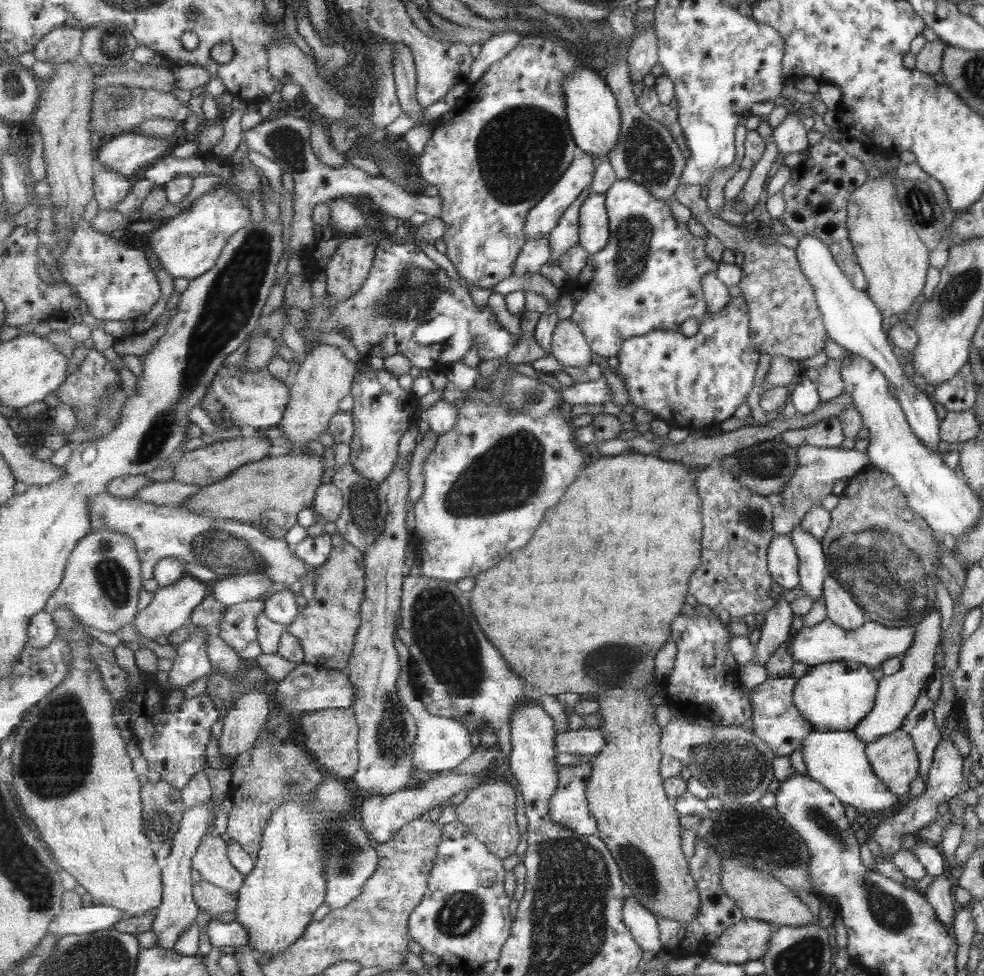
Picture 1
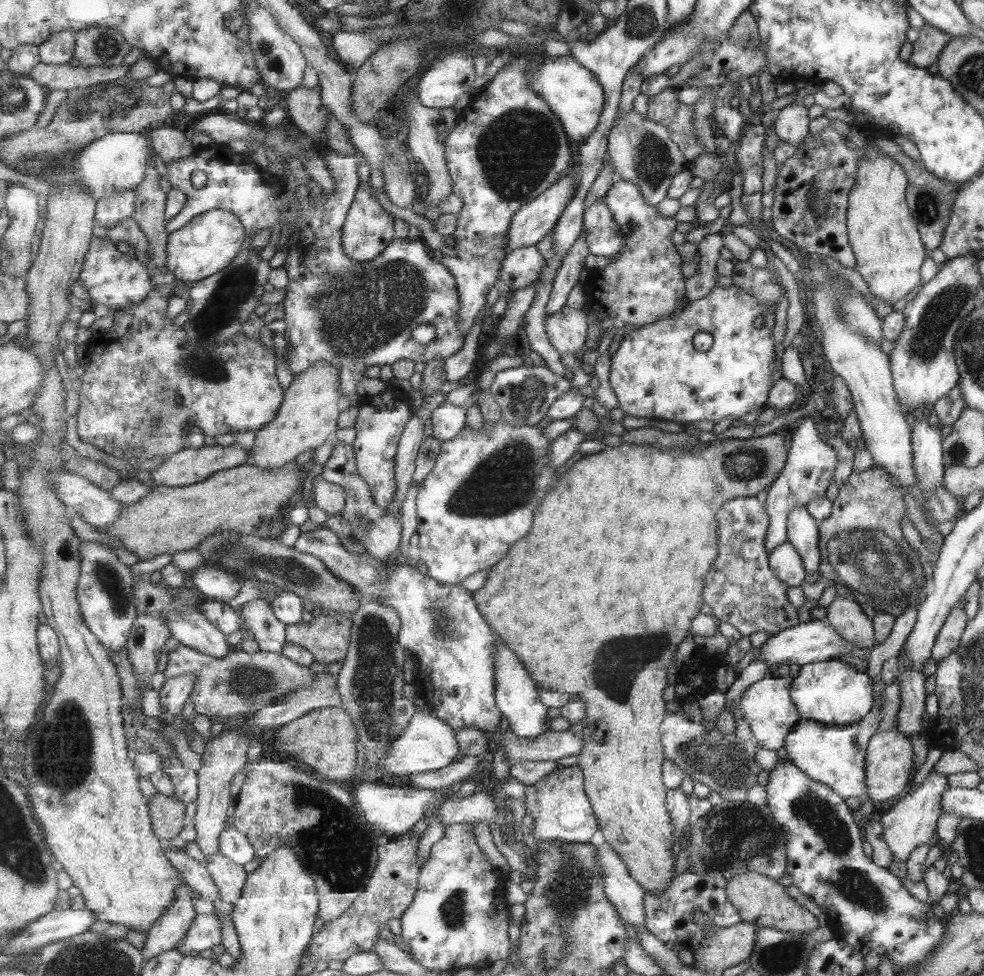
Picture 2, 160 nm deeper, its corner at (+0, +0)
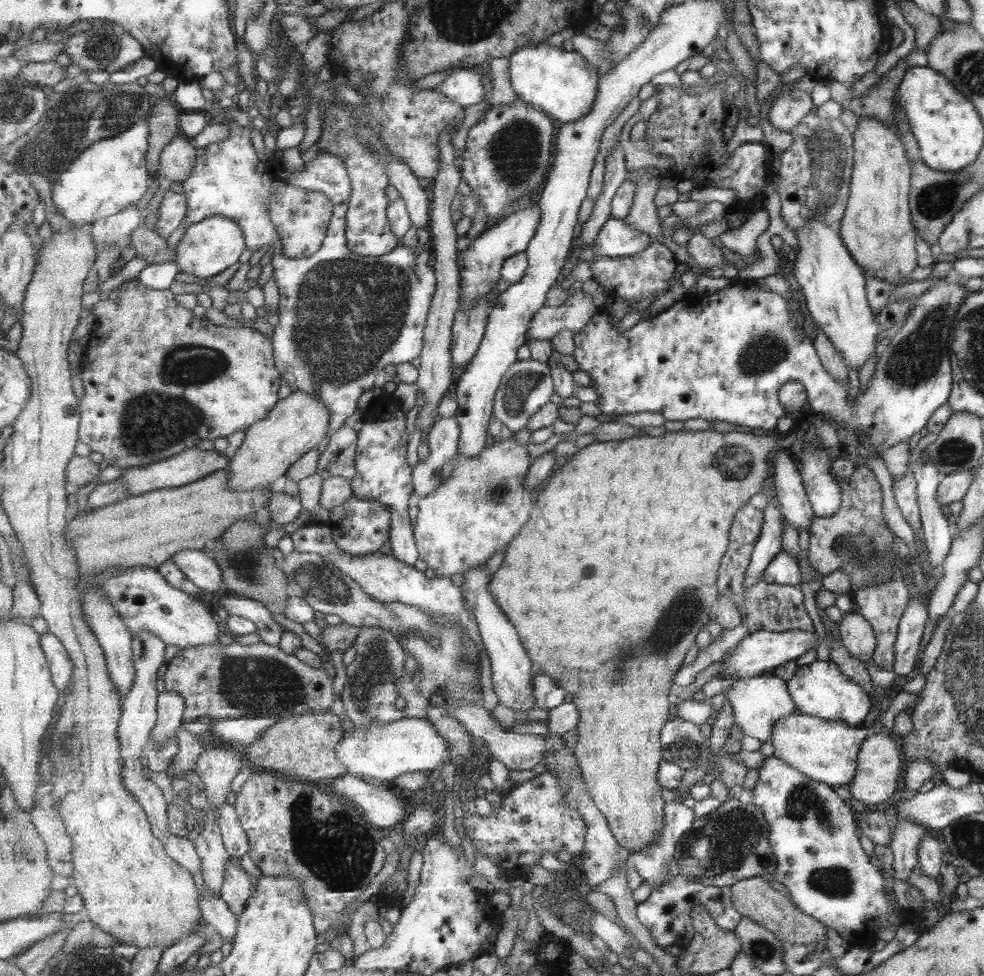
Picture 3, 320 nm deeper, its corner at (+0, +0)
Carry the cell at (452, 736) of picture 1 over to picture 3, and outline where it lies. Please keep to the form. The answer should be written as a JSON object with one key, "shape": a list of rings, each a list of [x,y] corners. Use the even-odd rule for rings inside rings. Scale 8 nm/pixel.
{"shape":[[[407,718],[392,723],[373,723],[368,727],[357,727],[344,734],[344,739],[336,746],[337,757],[347,767],[348,774],[356,775],[364,780],[378,779],[385,784],[391,784],[396,778],[410,772],[429,773],[437,766],[449,761],[449,744],[440,735],[439,729],[429,718]]]}

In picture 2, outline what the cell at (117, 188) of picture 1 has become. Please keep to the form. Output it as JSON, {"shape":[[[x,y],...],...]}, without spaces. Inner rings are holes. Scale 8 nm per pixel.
{"shape":[[[128,190],[113,198],[104,198],[96,206],[96,221],[105,229],[112,228],[116,224],[134,216],[137,210],[136,191]]]}

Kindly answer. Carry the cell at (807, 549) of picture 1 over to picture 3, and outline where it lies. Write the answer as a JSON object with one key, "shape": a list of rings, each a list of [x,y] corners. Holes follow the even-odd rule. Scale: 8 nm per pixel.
{"shape":[[[776,453],[771,458],[773,487],[779,504],[781,517],[785,517],[789,526],[809,530],[809,523],[814,517],[802,485],[799,469],[785,453]]]}

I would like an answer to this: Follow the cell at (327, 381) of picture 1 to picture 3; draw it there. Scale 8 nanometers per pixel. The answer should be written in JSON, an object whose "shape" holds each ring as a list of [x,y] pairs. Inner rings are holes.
{"shape":[[[300,390],[281,399],[267,418],[245,430],[243,442],[230,458],[229,485],[233,491],[267,489],[275,480],[285,477],[295,462],[324,442],[330,432],[331,418],[327,404],[320,396]]]}

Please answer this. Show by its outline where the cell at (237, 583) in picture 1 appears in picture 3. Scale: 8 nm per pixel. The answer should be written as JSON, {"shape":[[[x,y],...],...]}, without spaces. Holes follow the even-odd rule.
{"shape":[[[183,550],[175,553],[171,560],[199,588],[214,595],[219,595],[225,589],[221,567],[210,554],[201,550]]]}

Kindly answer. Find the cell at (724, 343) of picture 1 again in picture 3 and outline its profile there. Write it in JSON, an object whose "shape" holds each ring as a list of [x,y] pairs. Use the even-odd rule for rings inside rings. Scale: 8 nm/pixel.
{"shape":[[[948,277],[942,283],[937,283],[933,287],[929,287],[920,296],[915,297],[913,300],[913,310],[905,319],[905,324],[889,338],[889,343],[885,344],[879,349],[877,353],[877,361],[874,366],[874,372],[867,382],[867,386],[863,390],[857,391],[855,398],[851,403],[847,402],[847,384],[836,381],[820,363],[820,357],[815,354],[811,339],[807,338],[801,326],[798,326],[797,320],[791,322],[789,320],[789,312],[787,312],[787,304],[785,300],[778,294],[773,294],[768,290],[767,286],[760,287],[754,280],[737,281],[735,284],[730,284],[726,288],[717,290],[713,294],[705,296],[697,296],[695,294],[675,301],[670,307],[663,310],[660,314],[650,319],[643,319],[633,326],[632,330],[621,332],[616,324],[611,323],[611,318],[606,312],[598,312],[588,324],[583,327],[577,334],[573,336],[574,339],[574,358],[579,364],[579,369],[584,370],[590,375],[592,379],[592,388],[598,394],[598,408],[606,415],[619,415],[619,414],[637,414],[637,412],[660,412],[666,420],[689,420],[689,418],[702,418],[706,421],[721,420],[721,422],[729,422],[729,424],[736,424],[741,429],[750,430],[752,428],[761,428],[761,430],[771,430],[776,426],[776,421],[780,416],[786,414],[784,408],[778,402],[778,391],[782,384],[788,381],[799,381],[803,386],[808,396],[807,400],[810,403],[813,412],[817,415],[825,416],[835,420],[843,430],[849,432],[863,432],[867,437],[870,448],[879,453],[882,449],[889,448],[894,444],[900,443],[905,438],[911,438],[915,432],[919,432],[929,417],[948,400],[948,396],[952,390],[952,371],[950,360],[954,353],[954,345],[951,341],[952,324],[954,323],[956,312],[960,308],[960,304],[964,302],[968,296],[968,292],[959,286],[961,278]]]}

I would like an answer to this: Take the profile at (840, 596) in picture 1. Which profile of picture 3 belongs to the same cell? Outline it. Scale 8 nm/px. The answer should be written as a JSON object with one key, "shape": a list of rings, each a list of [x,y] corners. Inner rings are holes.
{"shape":[[[855,612],[841,614],[838,622],[840,639],[848,652],[866,666],[867,660],[873,654],[876,643],[869,623]]]}

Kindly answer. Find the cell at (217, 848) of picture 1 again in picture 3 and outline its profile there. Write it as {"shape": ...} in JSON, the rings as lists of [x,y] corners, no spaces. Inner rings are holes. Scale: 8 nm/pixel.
{"shape":[[[229,863],[226,879],[219,895],[238,917],[245,912],[247,903],[252,899],[254,889],[251,875],[239,865]]]}

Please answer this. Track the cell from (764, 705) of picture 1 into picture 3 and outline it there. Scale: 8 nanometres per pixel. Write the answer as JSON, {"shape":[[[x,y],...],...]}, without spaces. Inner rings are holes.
{"shape":[[[761,674],[748,679],[737,679],[730,684],[726,692],[726,702],[730,704],[733,722],[739,726],[745,736],[751,736],[760,744],[771,740],[773,724],[784,716],[796,712],[795,702],[791,694],[787,694],[785,683],[773,674]]]}

